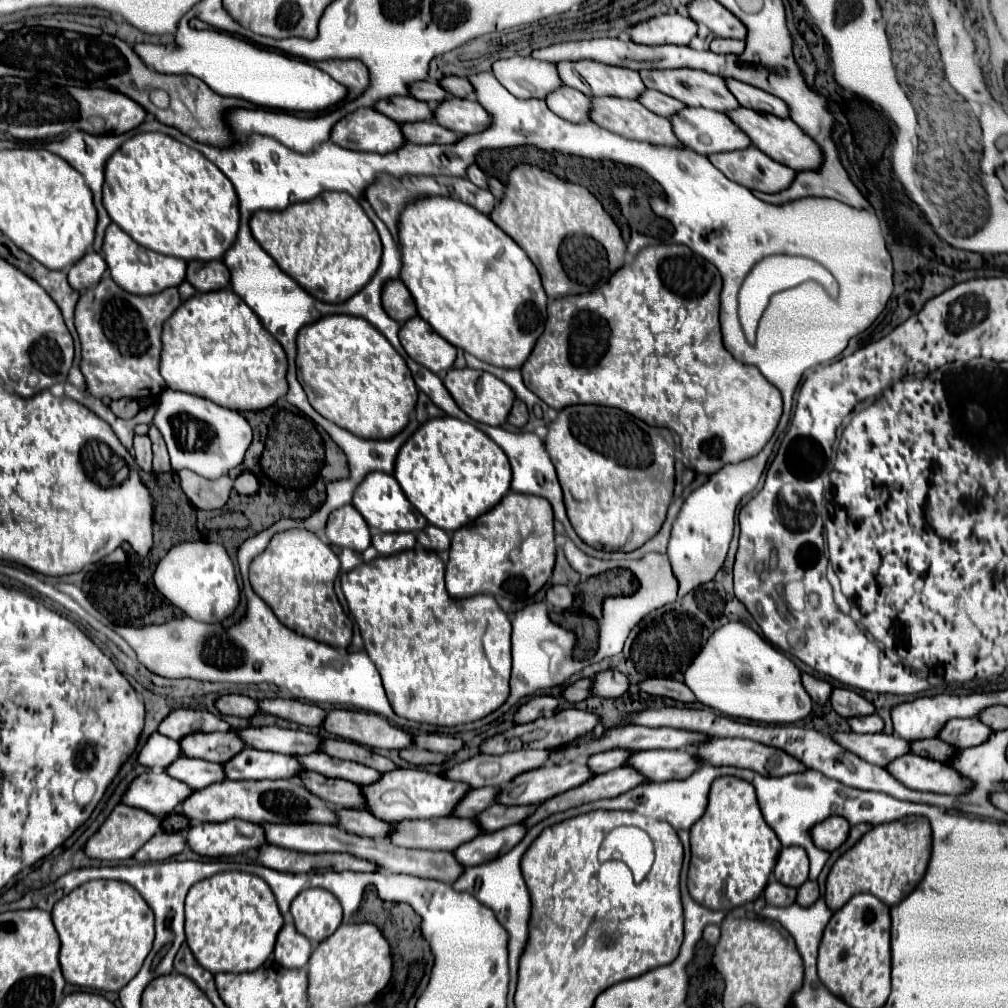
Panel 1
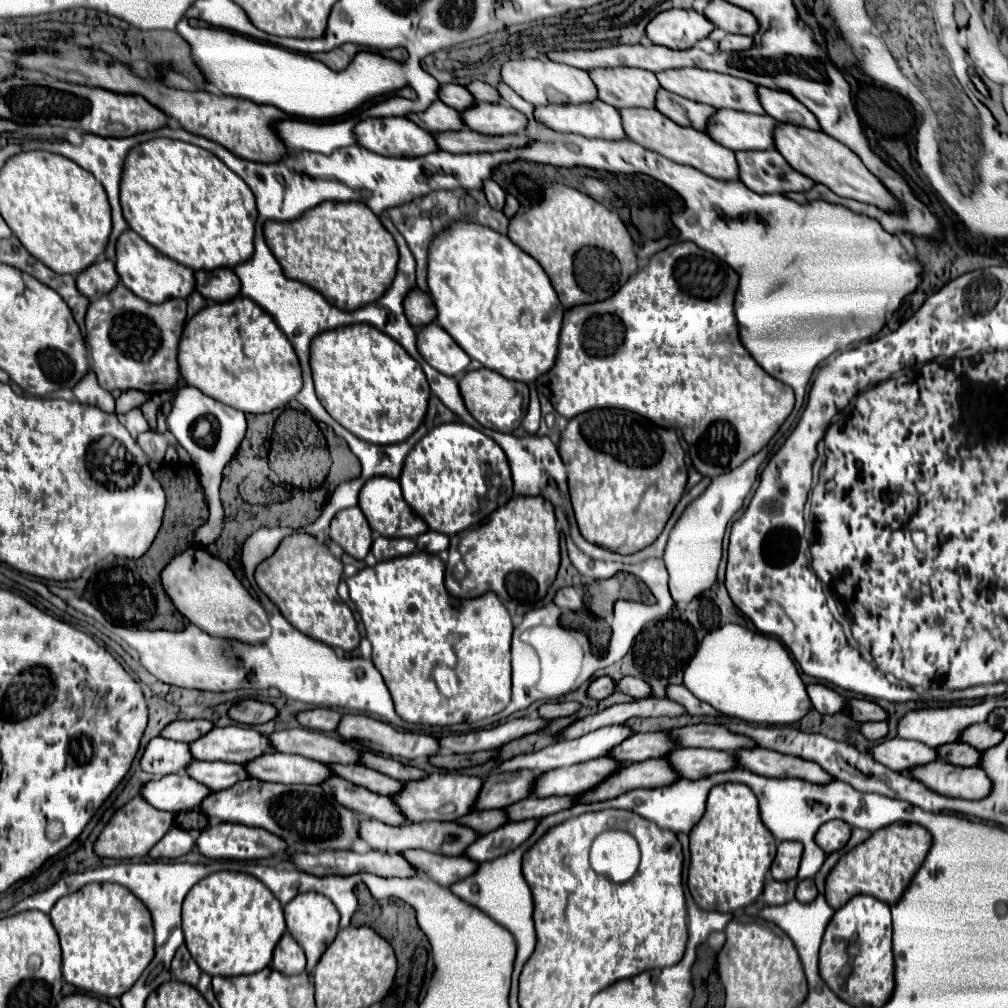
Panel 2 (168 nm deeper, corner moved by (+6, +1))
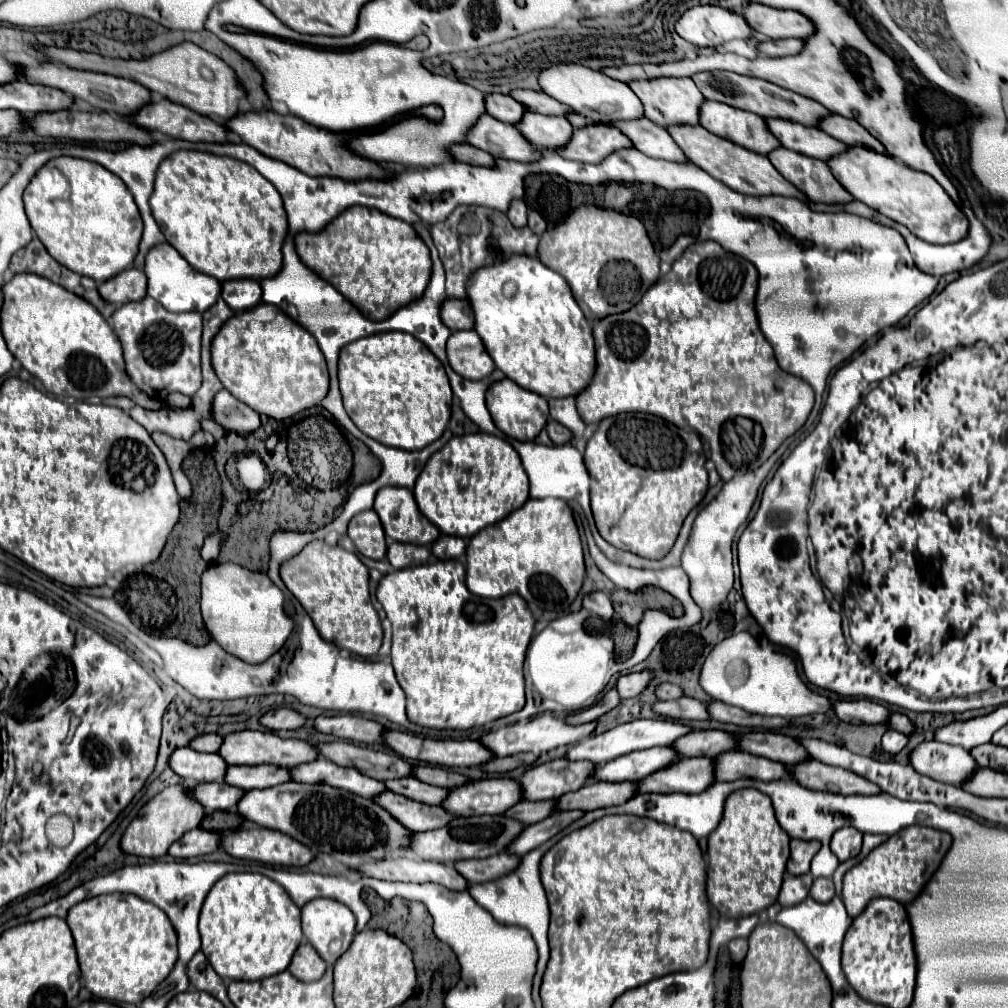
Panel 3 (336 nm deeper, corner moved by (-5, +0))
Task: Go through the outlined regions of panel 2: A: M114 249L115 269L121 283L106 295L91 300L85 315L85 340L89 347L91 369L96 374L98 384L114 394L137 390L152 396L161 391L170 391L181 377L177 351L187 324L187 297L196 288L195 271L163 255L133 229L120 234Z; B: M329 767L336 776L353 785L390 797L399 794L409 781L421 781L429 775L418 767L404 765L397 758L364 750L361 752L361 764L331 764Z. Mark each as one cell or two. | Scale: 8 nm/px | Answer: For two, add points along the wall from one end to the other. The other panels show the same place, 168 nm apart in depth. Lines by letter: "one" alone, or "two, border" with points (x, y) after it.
A: two, border (121, 282), (135, 294), (149, 302), (158, 303), (170, 297), (184, 298), (186, 300)
B: two, border (361, 764), (383, 772), (404, 784)

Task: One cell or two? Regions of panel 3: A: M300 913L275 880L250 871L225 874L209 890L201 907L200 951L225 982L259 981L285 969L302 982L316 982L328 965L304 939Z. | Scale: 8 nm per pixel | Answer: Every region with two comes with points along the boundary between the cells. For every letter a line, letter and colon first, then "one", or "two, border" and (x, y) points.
A: two, border (303, 938), (292, 953), (288, 968)

